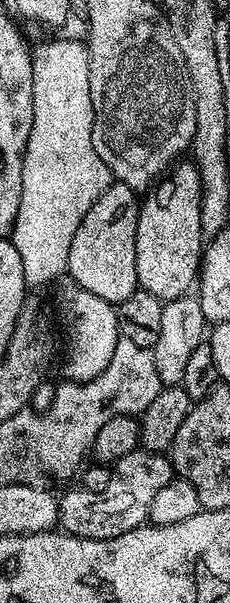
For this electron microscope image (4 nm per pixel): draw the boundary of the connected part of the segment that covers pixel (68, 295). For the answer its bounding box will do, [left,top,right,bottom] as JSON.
[54,279,120,381]

